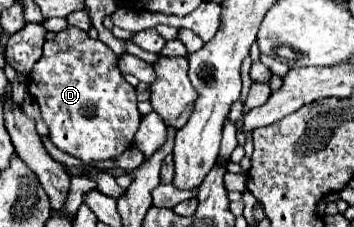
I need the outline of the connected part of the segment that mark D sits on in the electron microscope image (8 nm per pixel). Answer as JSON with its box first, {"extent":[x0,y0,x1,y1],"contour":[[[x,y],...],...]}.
{"extent":[28,27,142,161],"contour":[[[66,27],[54,39],[44,43],[44,53],[32,67],[28,77],[28,93],[36,99],[42,111],[42,119],[48,125],[50,141],[64,153],[84,161],[106,161],[120,157],[132,147],[134,135],[140,127],[142,115],[138,111],[136,89],[122,77],[118,69],[118,57],[100,39],[90,39],[86,31],[78,27]]]}

